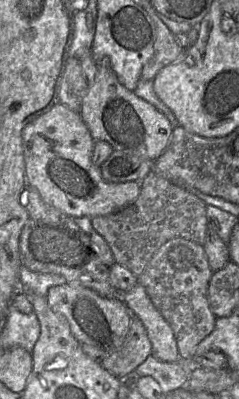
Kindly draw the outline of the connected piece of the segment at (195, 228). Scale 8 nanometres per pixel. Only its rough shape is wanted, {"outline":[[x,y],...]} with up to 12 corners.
{"outline":[[151,171],[137,199],[91,218],[139,277],[181,237],[203,246],[207,204]]}

